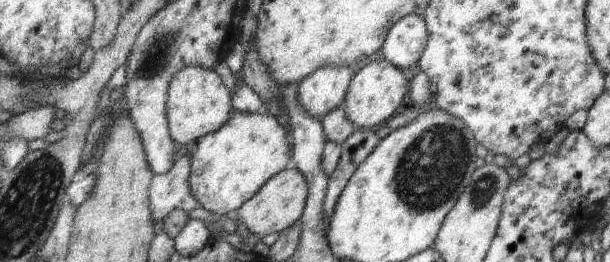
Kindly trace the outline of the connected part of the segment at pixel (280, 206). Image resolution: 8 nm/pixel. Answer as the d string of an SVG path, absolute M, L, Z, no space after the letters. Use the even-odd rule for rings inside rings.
M286 169L274 175L254 197L248 199L230 217L237 221L241 230L247 232L249 236L252 234L258 236L258 234L280 233L301 220L302 213L307 211L305 208L307 196L306 177L298 169Z

